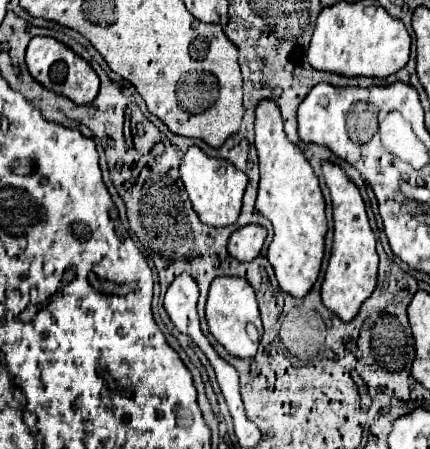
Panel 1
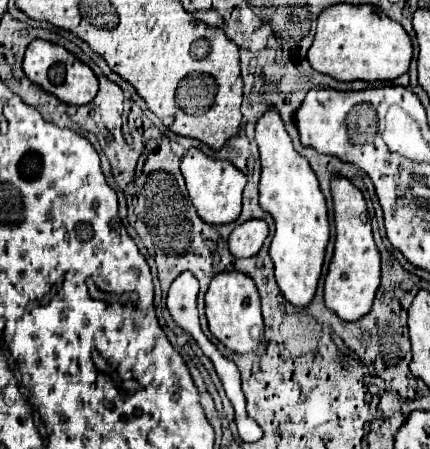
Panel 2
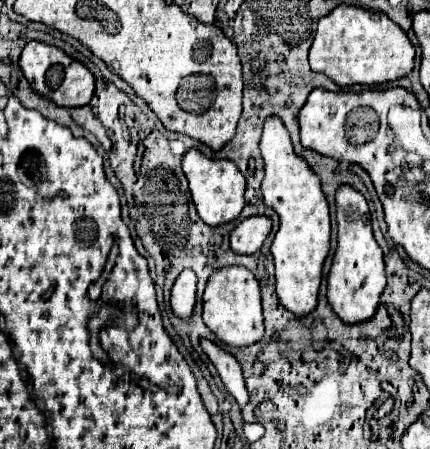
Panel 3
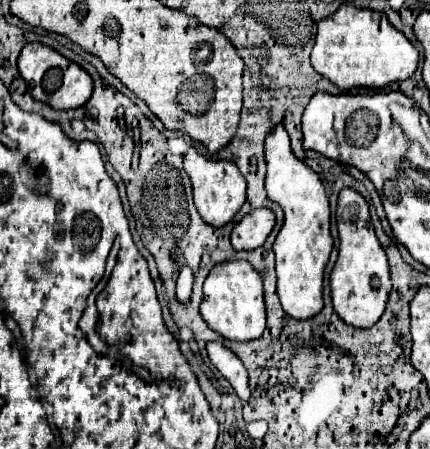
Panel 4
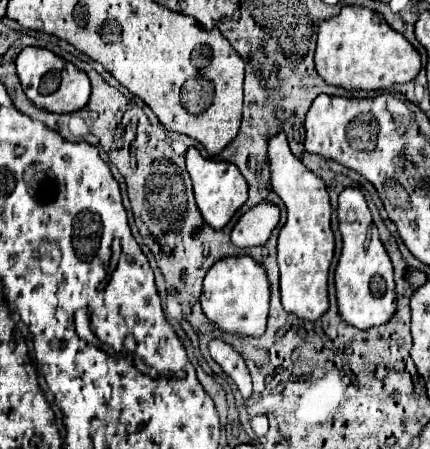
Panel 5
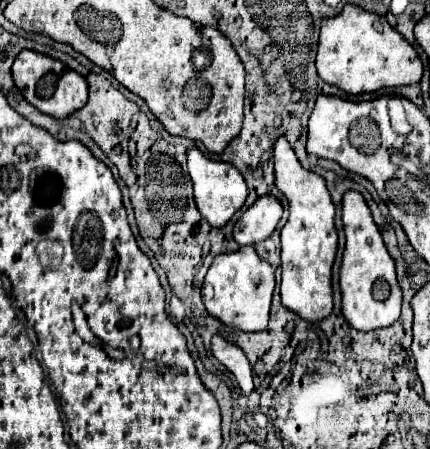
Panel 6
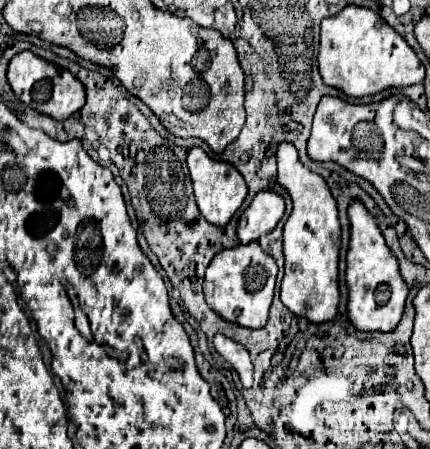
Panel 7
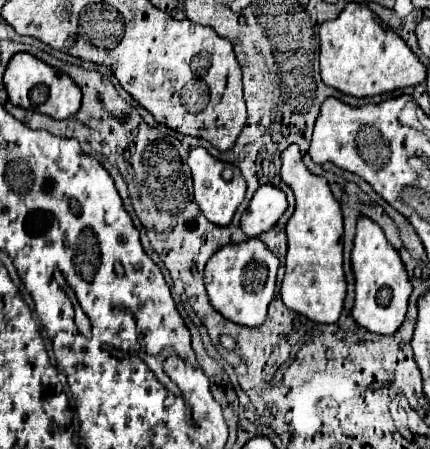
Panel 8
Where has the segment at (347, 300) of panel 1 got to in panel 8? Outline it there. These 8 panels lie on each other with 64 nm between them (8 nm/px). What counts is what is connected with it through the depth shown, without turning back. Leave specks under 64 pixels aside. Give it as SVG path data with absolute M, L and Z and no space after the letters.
M360 216L356 222L356 236L352 248L352 270L354 270L354 308L352 318L358 326L374 334L394 334L404 322L408 296L412 294L412 284L406 276L404 264L398 252L388 244L384 232L376 222Z

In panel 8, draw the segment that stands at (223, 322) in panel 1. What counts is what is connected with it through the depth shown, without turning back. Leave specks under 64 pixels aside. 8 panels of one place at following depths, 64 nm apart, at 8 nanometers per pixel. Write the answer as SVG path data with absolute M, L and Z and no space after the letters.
M258 238L220 248L206 264L204 284L206 284L210 304L230 322L250 326L250 328L262 326L268 314L268 304L274 298L278 264L280 264L278 258Z

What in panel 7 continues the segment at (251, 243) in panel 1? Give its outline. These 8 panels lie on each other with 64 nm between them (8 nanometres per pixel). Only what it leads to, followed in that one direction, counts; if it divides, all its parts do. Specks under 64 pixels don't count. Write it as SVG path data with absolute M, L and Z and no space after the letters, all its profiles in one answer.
M260 192L238 220L236 234L242 244L258 240L274 230L284 214L284 198L276 192Z

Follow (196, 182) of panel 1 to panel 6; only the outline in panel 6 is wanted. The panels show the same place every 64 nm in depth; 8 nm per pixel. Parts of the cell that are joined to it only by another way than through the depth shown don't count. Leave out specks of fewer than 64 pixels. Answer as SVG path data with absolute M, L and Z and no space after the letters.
M196 146L188 150L188 172L194 184L194 198L202 218L208 220L210 226L214 228L226 226L226 222L234 216L234 212L244 206L248 196L248 188L244 184L242 174L228 162L216 162L206 158Z

